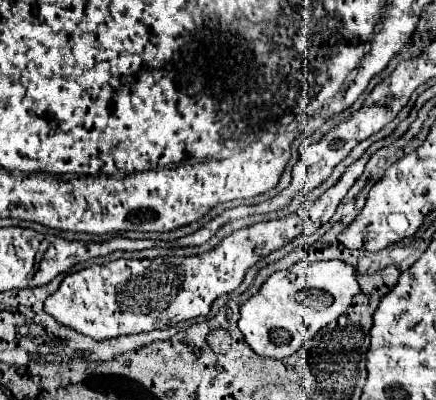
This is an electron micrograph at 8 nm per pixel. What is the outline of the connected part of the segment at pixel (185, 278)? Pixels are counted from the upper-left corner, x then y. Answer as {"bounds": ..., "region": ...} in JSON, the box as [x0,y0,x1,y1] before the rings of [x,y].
{"bounds":[45,165,361,341],"region":[[[349,165],[347,173],[343,173],[341,179],[329,187],[307,211],[299,213],[297,209],[289,217],[243,227],[221,239],[217,247],[205,253],[193,257],[169,255],[141,261],[117,259],[103,265],[91,265],[79,273],[71,273],[63,279],[57,293],[45,301],[45,311],[59,323],[97,341],[131,333],[145,333],[155,327],[175,325],[179,321],[207,315],[211,303],[219,295],[235,291],[241,285],[247,269],[253,267],[261,257],[287,245],[301,233],[315,233],[323,223],[327,223],[359,175],[361,167],[357,169],[357,165]]]}

